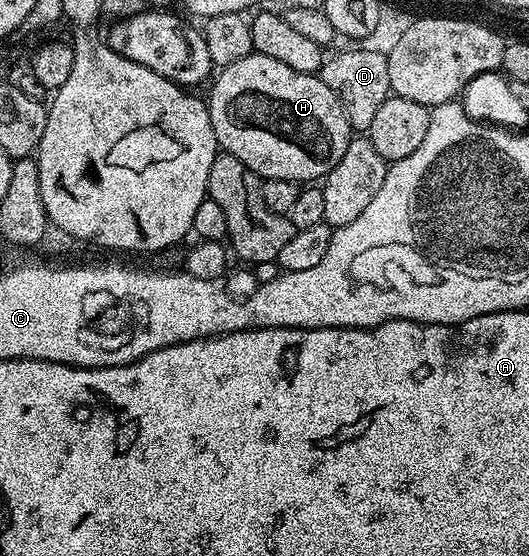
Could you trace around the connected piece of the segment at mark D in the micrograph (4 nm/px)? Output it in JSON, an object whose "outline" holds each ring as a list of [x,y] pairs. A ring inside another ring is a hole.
{"outline":[[[351,47],[355,49],[343,49],[326,58],[323,68],[319,70],[318,77],[337,95],[345,115],[349,119],[352,130],[356,134],[366,134],[368,127],[373,123],[381,103],[392,96],[389,83],[389,63],[387,53],[379,49],[359,49],[363,47]]]}

